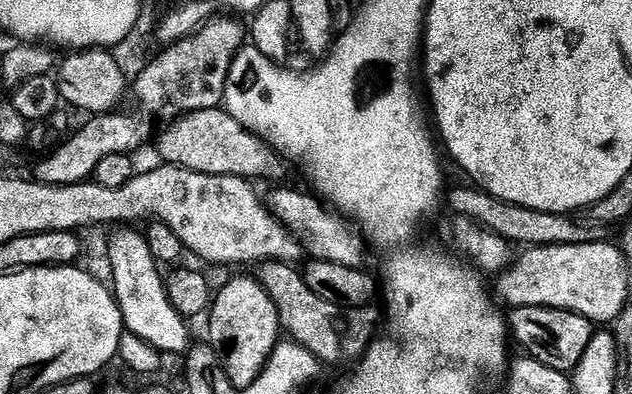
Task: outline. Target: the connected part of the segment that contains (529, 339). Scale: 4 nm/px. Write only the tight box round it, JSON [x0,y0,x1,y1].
[509,307,597,373]

